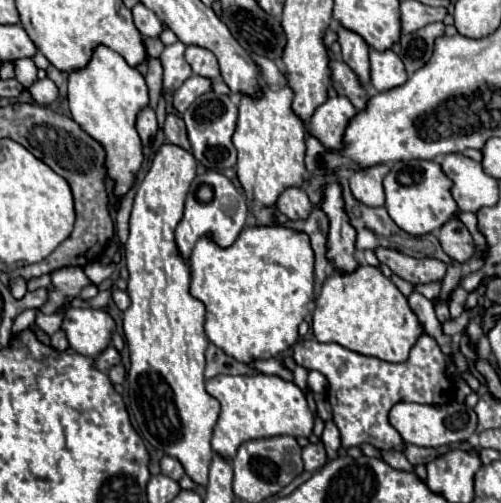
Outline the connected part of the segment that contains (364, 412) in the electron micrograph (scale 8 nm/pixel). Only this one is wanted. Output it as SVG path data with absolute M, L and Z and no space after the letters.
M421 335L405 363L385 363L377 357L349 351L337 343L319 343L315 339L297 341L293 345L293 357L297 365L307 371L315 369L327 377L333 421L341 431L341 445L345 449L369 443L375 449L403 451L405 441L389 423L389 409L401 401L427 405L445 405L453 401L453 383L443 373L447 357L431 335Z

